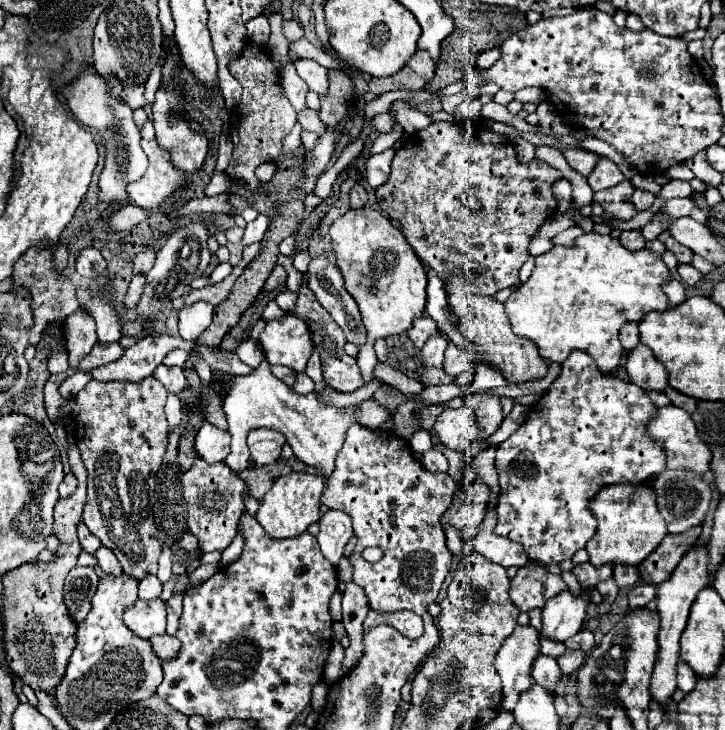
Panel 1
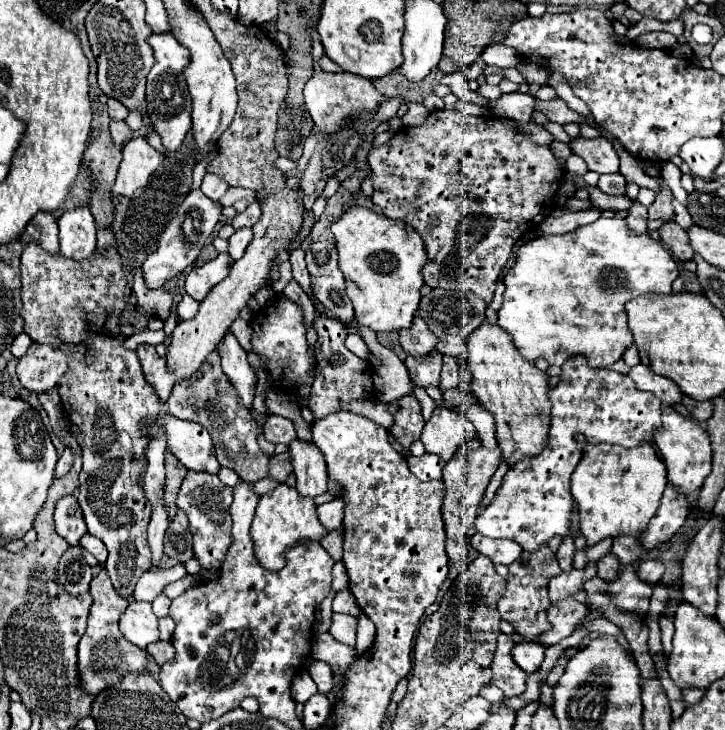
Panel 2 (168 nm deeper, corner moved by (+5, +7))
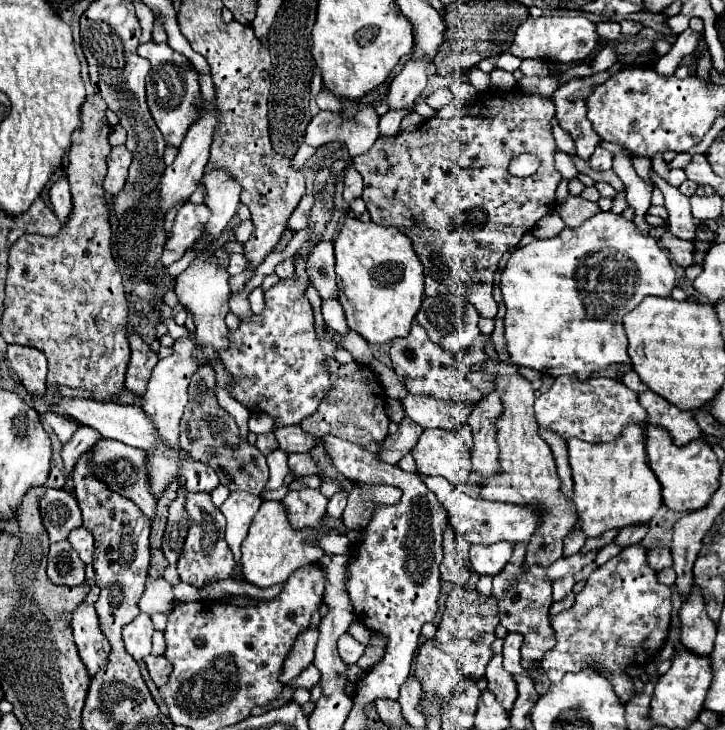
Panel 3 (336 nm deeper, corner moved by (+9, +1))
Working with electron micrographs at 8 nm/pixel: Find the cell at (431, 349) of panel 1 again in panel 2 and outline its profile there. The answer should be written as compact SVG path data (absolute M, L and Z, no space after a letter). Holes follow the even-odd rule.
M436 353L436 357L432 357L432 361L412 361L412 357L404 359L404 365L410 373L412 379L412 389L414 387L422 387L428 389L438 387L440 383L440 367L442 367L442 355Z

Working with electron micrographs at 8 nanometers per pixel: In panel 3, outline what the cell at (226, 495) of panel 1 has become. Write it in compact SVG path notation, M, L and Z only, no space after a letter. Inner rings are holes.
M188 491L188 499L186 499L186 511L188 511L188 519L190 519L190 529L188 529L188 537L184 543L184 551L178 559L180 579L194 587L202 587L206 581L228 579L230 573L234 571L234 557L232 557L230 547L224 541L226 519L224 519L222 511L212 503L210 495L190 493L190 491Z

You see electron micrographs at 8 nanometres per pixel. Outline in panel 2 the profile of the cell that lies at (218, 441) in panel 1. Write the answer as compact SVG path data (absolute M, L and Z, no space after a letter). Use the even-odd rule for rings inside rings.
M158 413L154 421L140 421L146 427L148 437L158 437L160 431L166 435L166 449L188 469L188 471L204 471L204 473L218 473L220 463L214 455L212 437L208 431L192 421L182 421L172 417L170 413Z

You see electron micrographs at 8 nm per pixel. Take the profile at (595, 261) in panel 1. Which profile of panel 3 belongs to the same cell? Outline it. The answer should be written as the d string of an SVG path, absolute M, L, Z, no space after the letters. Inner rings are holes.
M598 213L592 219L584 221L580 227L570 229L566 227L564 231L560 231L556 237L552 239L538 239L518 251L512 253L512 257L508 259L504 271L502 271L502 279L500 279L500 289L502 289L502 297L506 303L506 317L504 317L504 327L506 327L506 345L508 345L508 353L510 353L510 361L520 365L520 367L528 367L528 369L536 369L540 373L552 375L552 377L560 377L560 375L578 375L580 379L588 379L594 377L596 373L604 371L610 365L624 365L628 363L628 341L624 329L622 329L622 317L626 313L630 313L644 297L648 295L658 295L658 297L668 297L676 285L676 273L672 269L670 259L666 257L664 249L658 247L658 243L652 237L640 235L634 227L632 221L624 219L622 215L614 215L614 213Z

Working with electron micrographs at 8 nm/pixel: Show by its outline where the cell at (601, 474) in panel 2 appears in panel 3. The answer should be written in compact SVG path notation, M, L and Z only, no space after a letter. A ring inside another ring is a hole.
M628 425L628 429L624 429L614 443L586 443L580 439L570 439L568 457L574 479L578 521L586 537L598 537L606 529L650 523L662 507L660 483L648 467L644 429L640 425Z

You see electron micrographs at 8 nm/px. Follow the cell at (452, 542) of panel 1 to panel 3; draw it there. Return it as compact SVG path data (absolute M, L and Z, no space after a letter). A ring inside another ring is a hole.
M452 527L444 529L444 561L440 565L442 579L452 581L454 587L466 587L466 581L470 579L470 565L464 557L468 557L468 545L452 533Z

